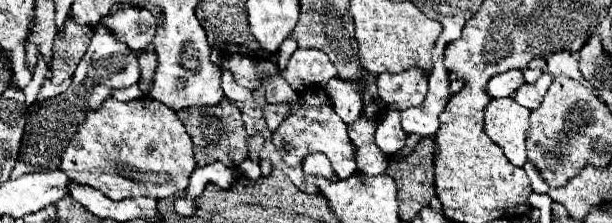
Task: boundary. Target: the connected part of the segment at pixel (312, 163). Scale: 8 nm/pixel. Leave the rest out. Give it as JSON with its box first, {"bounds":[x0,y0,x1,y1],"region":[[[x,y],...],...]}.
{"bounds":[303,153,335,177],"region":[[[309,153],[303,161],[303,171],[305,173],[331,173],[331,177],[335,175],[331,163],[327,161],[323,153]]]}

